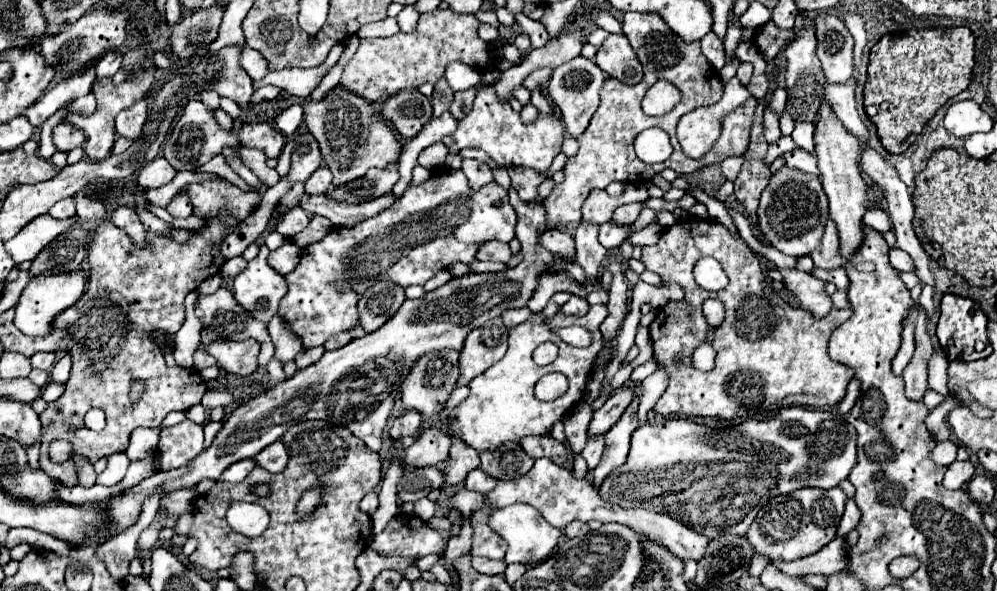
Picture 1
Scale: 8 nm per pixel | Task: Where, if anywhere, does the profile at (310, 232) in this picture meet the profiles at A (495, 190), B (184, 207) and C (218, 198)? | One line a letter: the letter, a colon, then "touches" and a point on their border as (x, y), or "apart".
A: touches (318, 240)
B: apart
C: apart

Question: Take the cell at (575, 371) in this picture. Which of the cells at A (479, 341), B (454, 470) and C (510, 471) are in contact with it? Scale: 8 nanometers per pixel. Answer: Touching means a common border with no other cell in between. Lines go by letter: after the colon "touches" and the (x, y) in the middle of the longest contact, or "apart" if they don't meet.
A: touches (497, 361)
B: touches (463, 440)
C: touches (493, 449)

